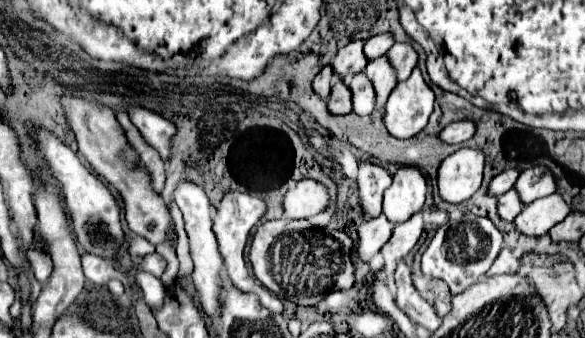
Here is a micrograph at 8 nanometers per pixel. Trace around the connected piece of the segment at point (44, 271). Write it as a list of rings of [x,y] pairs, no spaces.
[[[30,248],[28,260],[30,260],[30,264],[32,264],[32,270],[34,270],[36,280],[38,280],[38,282],[44,282],[46,276],[50,276],[50,272],[52,272],[50,254],[48,254],[48,252],[42,252],[42,250],[36,250],[36,248]]]

